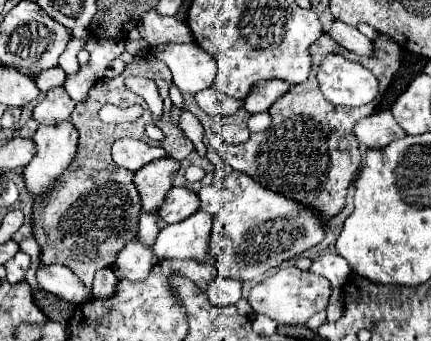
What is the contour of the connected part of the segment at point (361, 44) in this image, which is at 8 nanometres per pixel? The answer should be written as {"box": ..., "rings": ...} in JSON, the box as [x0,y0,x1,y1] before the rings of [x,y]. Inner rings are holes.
{"box":[326,19,372,57],"rings":[[[334,19],[326,31],[338,45],[346,47],[348,51],[368,57],[372,55],[372,41],[368,37],[364,37],[356,27],[350,27],[346,23],[340,23],[338,19]]]}

